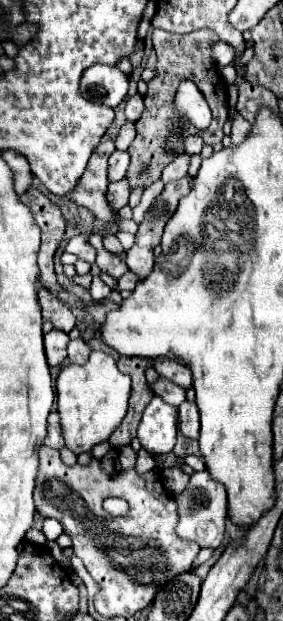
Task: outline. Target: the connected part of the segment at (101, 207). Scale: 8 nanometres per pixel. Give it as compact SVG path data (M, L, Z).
M104 140L98 144L94 154L90 156L90 162L86 166L86 172L78 180L76 188L68 192L68 200L92 208L96 212L98 222L110 222L114 218L114 210L106 202L106 186L108 186L108 158L116 150L114 140Z

